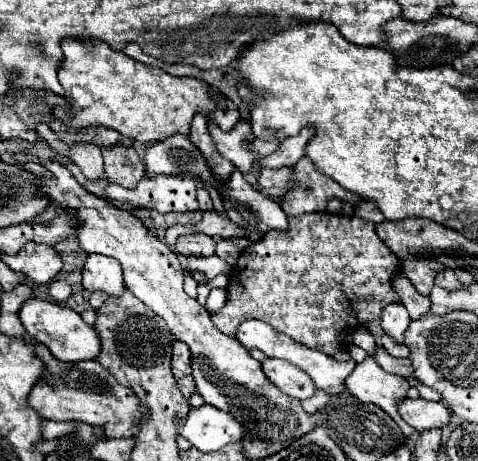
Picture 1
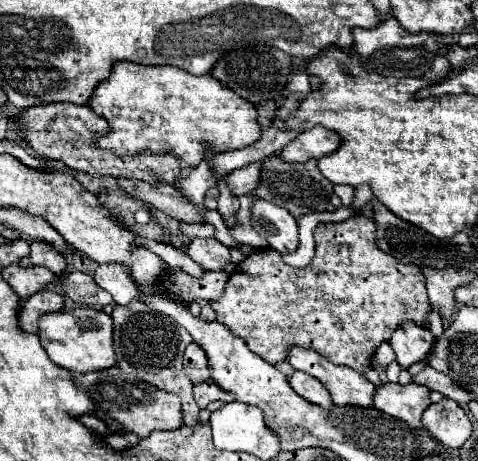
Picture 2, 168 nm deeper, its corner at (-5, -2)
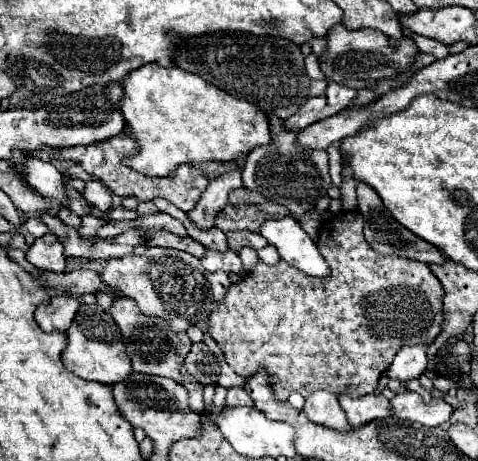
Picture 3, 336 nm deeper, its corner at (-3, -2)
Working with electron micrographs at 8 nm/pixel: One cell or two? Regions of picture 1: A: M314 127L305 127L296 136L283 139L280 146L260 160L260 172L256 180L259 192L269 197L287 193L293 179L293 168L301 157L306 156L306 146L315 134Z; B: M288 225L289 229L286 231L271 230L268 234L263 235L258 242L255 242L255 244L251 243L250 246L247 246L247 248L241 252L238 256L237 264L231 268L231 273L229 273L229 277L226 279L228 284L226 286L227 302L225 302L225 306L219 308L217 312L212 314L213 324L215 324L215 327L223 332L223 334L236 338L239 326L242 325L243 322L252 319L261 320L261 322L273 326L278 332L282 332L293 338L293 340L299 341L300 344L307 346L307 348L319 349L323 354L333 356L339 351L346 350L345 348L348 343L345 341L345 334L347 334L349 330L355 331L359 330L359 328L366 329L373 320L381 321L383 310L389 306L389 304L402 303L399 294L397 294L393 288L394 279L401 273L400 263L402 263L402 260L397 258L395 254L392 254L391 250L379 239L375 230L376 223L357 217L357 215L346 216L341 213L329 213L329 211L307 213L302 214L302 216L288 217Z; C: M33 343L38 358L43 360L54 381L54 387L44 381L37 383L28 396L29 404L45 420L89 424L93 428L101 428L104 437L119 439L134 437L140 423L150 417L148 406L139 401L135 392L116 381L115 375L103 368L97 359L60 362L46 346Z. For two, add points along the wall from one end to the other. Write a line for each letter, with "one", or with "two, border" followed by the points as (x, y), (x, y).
A: two, border (262, 167), (278, 168), (285, 166), (292, 168)
B: one
C: one

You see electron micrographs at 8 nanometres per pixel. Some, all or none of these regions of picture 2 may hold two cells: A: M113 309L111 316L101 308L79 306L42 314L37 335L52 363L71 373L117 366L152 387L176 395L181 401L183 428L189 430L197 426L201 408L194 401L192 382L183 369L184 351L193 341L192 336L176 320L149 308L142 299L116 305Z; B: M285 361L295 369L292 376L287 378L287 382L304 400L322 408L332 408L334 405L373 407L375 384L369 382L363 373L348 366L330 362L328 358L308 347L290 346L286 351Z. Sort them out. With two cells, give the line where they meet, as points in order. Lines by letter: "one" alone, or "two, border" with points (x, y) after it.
A: two, border (111, 316), (112, 346), (117, 365)
B: two, border (295, 370), (299, 369), (315, 377), (327, 390), (334, 404)

